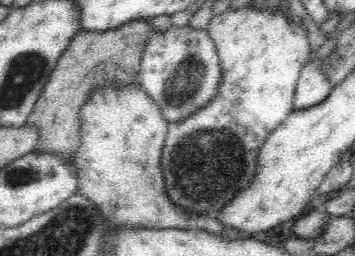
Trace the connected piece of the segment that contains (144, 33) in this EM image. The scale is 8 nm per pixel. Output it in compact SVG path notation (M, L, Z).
M143 19L126 22L111 30L97 32L80 29L74 34L55 68L50 72L51 76L25 122L39 129L39 140L33 150L35 153L45 151L59 156L64 162L74 162L80 145L79 116L83 103L93 89L105 85L124 87L137 79L144 46L153 31L148 20Z

